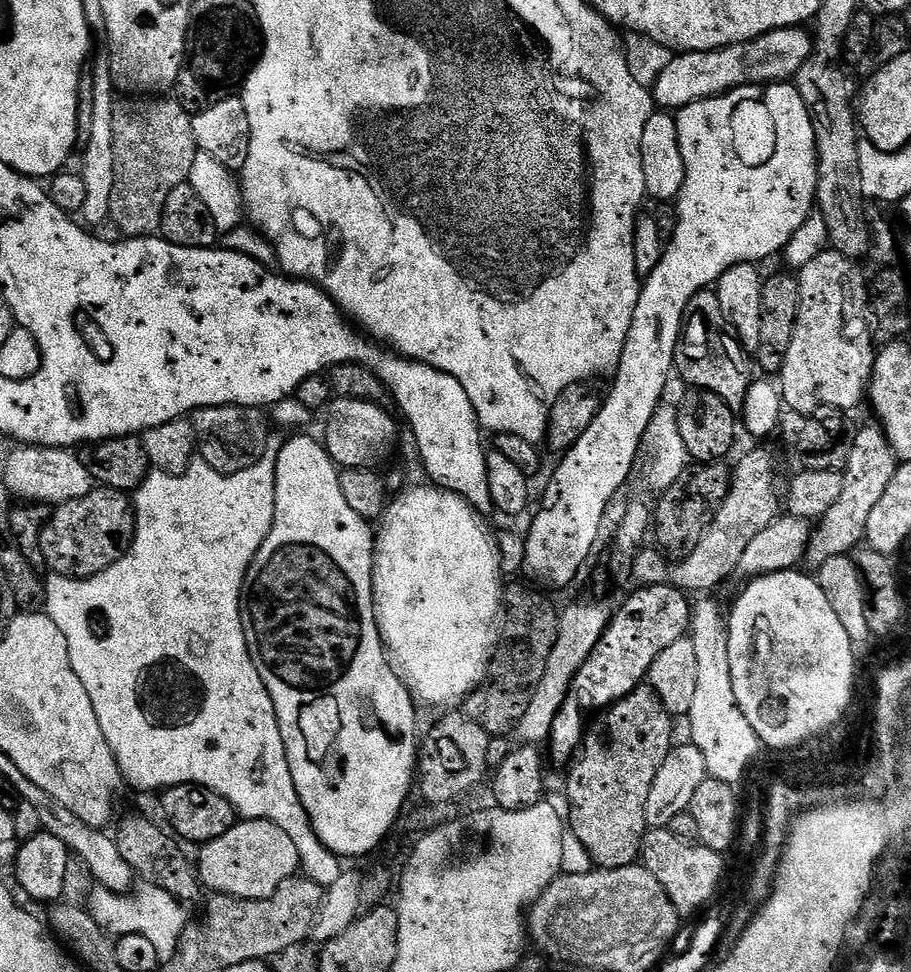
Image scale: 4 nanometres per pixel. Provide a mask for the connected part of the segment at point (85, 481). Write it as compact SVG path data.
M16 446L4 464L2 478L10 494L20 502L59 506L86 498L94 487L90 470L82 466L79 455L66 448Z

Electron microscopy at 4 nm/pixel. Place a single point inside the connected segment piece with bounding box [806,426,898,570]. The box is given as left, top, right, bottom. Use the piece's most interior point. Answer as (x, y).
(871, 465)

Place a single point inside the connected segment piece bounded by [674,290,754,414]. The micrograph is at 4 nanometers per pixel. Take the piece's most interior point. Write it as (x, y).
(708, 356)

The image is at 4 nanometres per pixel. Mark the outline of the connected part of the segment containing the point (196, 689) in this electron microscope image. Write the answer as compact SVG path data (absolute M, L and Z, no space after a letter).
M199 458L193 459L192 465L177 476L155 470L149 471L142 486L134 493L136 536L132 539L128 553L118 562L114 562L114 566L102 570L96 576L89 576L87 580L75 580L72 576L49 575L50 578L47 577L44 586L44 608L47 616L54 622L54 626L58 626L58 630L62 630L66 638L74 674L82 678L82 686L86 686L86 694L90 694L90 702L94 702L94 714L98 714L98 726L102 726L102 734L106 734L106 742L118 762L120 775L127 783L129 780L136 788L156 788L155 790L173 788L179 784L201 784L204 788L222 794L222 798L226 798L236 807L237 813L274 814L276 824L282 826L282 830L290 834L294 846L298 846L300 872L314 883L327 886L337 881L346 868L341 857L333 854L318 838L298 798L298 790L294 790L294 778L290 774L290 762L286 758L286 746L282 742L278 714L274 710L274 702L246 646L246 634L242 630L240 617L240 592L244 589L244 579L262 542L266 542L272 529L273 488L274 468L268 462L250 466L230 478L225 478L221 472L214 470Z

